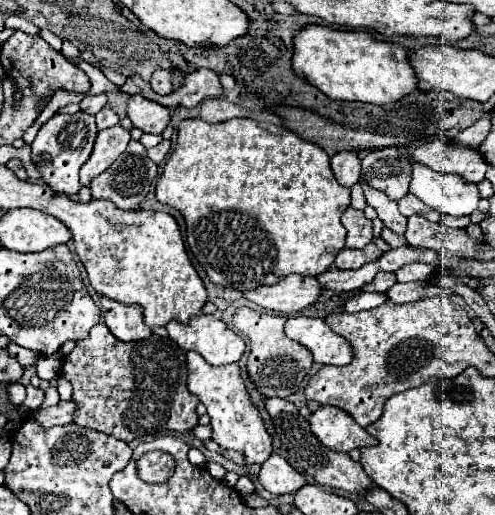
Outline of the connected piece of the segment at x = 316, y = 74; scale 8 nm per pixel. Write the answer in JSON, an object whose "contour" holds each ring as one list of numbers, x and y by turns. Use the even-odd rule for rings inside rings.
{"contour":[[307,26,295,36,293,70,331,100,359,100,391,104,417,90,417,76,409,64,409,52,393,42,379,42,369,32]]}

